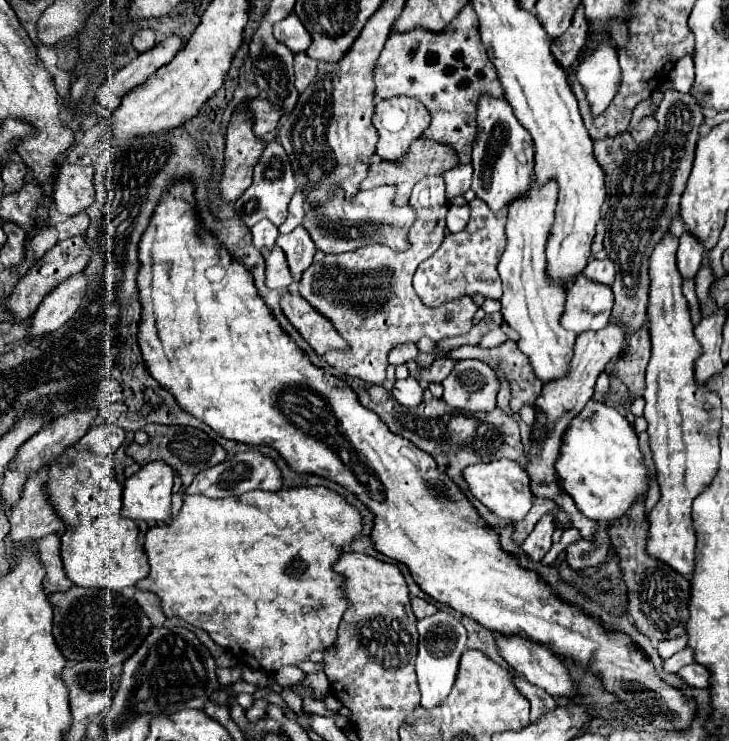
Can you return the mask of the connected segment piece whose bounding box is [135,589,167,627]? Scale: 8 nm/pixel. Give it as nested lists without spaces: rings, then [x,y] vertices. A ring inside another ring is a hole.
[[[135,589],[135,601],[141,605],[141,609],[145,609],[145,615],[151,619],[151,623],[155,627],[161,627],[165,623],[165,613],[161,609],[161,601],[157,595],[143,591],[143,589]]]

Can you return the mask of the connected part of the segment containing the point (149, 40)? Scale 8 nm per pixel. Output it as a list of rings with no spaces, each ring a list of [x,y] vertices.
[[[141,29],[141,31],[137,31],[137,33],[133,35],[133,47],[135,47],[139,53],[153,49],[153,45],[155,45],[155,35],[153,35],[151,29]]]

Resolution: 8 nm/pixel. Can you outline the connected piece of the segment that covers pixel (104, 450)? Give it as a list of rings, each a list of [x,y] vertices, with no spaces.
[[[99,425],[99,427],[91,427],[85,433],[85,437],[79,441],[79,445],[97,455],[109,457],[119,449],[123,439],[125,439],[125,433],[117,425]]]

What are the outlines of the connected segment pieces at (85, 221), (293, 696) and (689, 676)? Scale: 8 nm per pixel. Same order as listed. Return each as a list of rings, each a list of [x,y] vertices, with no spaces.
[[[81,211],[77,215],[71,215],[65,221],[55,225],[55,229],[59,231],[59,241],[75,237],[75,235],[81,235],[81,233],[87,231],[87,227],[89,227],[89,215],[85,211]]]
[[[283,689],[283,691],[281,691],[281,697],[283,697],[285,703],[289,705],[289,709],[293,709],[295,713],[301,711],[301,697],[299,697],[297,693],[293,693],[293,691],[289,691],[289,689]]]
[[[697,663],[685,665],[685,669],[681,669],[679,675],[691,687],[707,687],[709,683],[709,669],[705,669],[705,665],[697,665]]]

